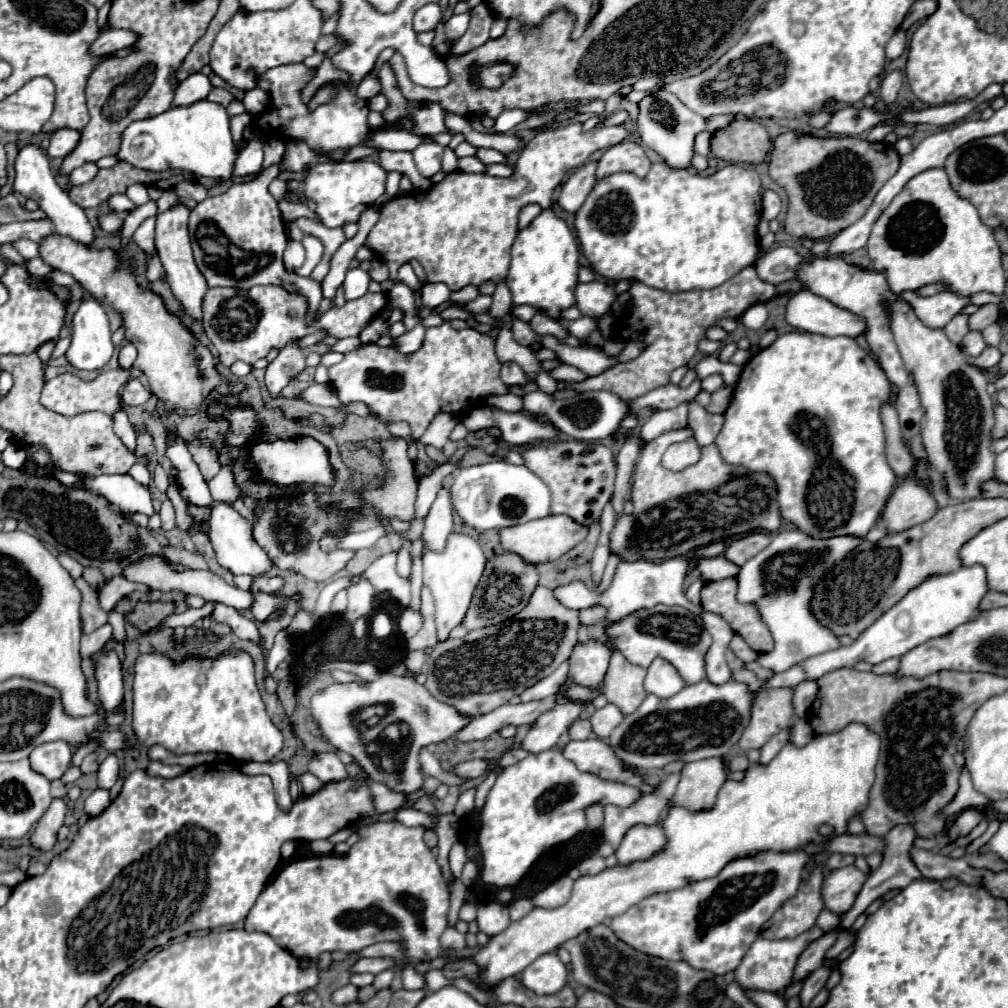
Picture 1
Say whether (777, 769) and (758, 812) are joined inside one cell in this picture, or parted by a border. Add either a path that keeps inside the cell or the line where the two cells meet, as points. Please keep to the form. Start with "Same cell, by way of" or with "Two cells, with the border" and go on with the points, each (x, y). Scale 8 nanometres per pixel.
Same cell, by way of (762, 791)

